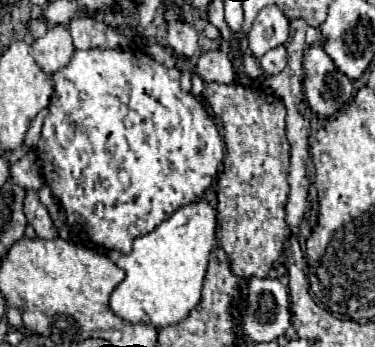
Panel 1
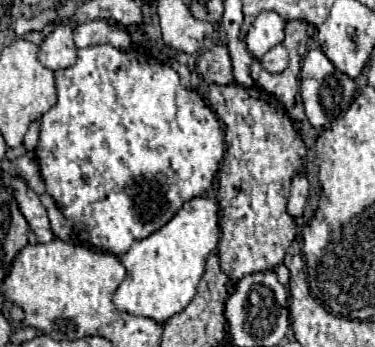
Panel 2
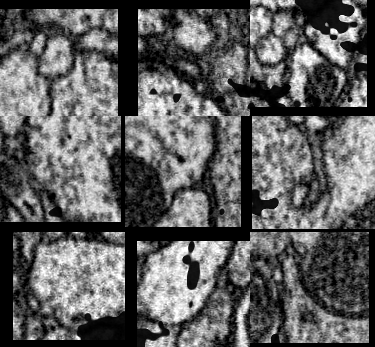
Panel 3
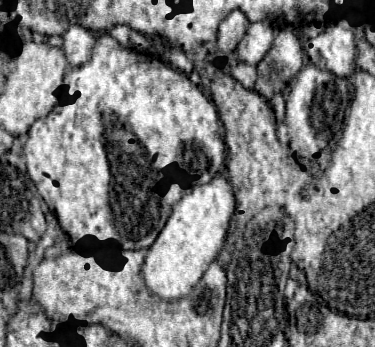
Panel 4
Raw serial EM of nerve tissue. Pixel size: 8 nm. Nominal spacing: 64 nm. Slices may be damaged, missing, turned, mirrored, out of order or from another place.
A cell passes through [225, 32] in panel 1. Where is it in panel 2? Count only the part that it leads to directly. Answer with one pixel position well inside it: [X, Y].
[216, 6]

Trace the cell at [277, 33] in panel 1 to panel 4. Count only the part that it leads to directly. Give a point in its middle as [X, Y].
[251, 50]

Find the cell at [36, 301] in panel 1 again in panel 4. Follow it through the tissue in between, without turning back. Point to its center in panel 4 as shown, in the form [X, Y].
[106, 287]

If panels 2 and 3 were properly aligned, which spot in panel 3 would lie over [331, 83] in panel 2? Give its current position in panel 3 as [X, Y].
[322, 74]

